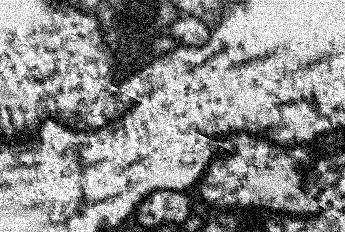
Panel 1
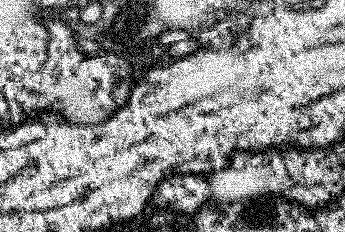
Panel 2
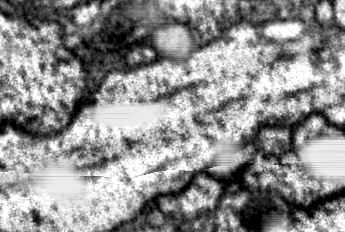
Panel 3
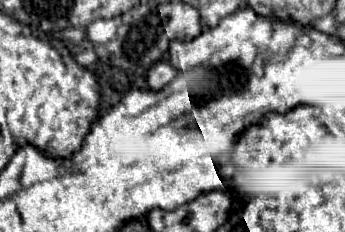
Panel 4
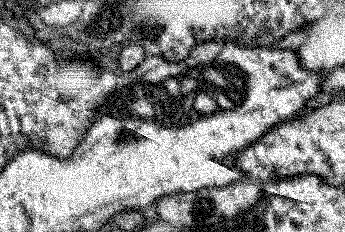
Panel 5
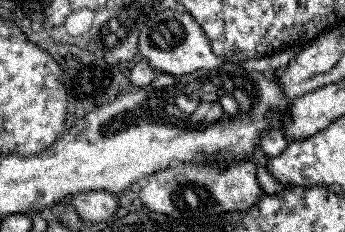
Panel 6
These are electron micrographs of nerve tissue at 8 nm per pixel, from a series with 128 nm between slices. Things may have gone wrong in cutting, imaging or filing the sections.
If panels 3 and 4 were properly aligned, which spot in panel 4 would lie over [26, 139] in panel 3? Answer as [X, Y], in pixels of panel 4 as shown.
[51, 154]

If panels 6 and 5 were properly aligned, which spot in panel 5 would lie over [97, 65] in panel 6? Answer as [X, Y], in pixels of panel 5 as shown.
[80, 57]

